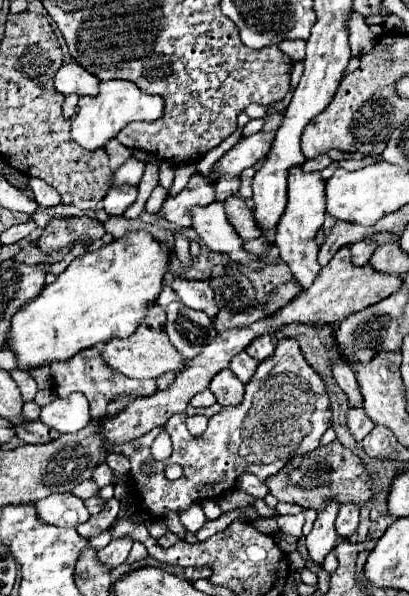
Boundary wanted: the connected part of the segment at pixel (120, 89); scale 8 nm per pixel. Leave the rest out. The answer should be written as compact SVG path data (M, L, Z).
M108 80L100 82L100 94L90 98L82 96L78 102L78 110L72 116L72 140L78 142L86 150L104 148L116 134L126 128L130 122L154 122L164 116L164 100L160 96L144 94L134 82L128 80Z

